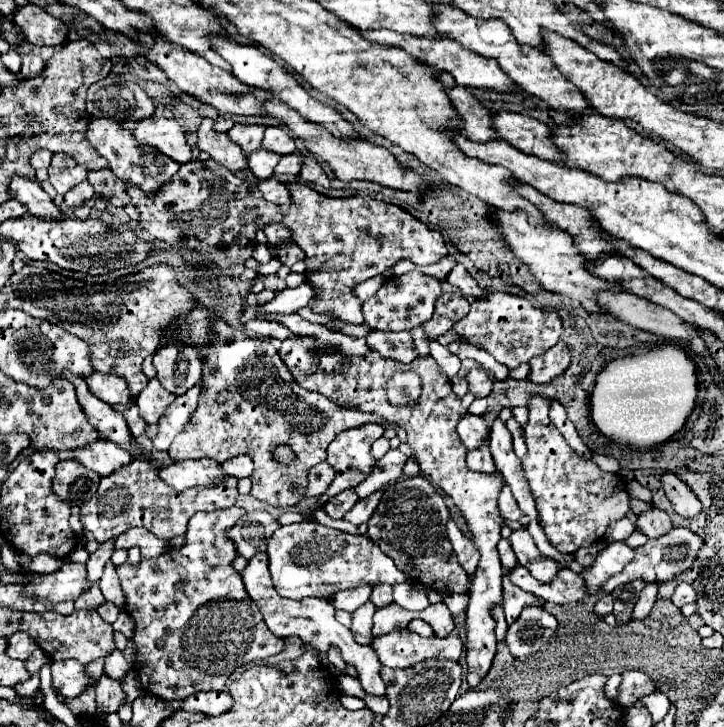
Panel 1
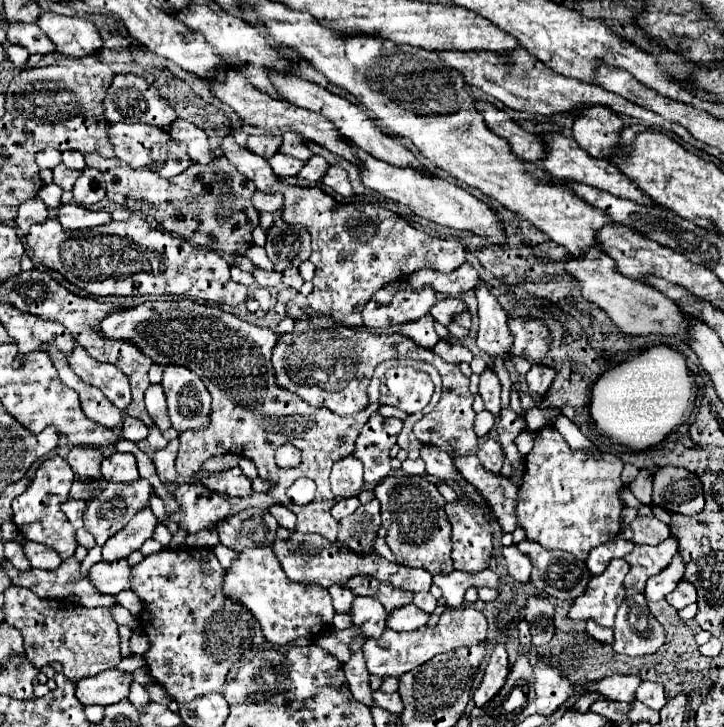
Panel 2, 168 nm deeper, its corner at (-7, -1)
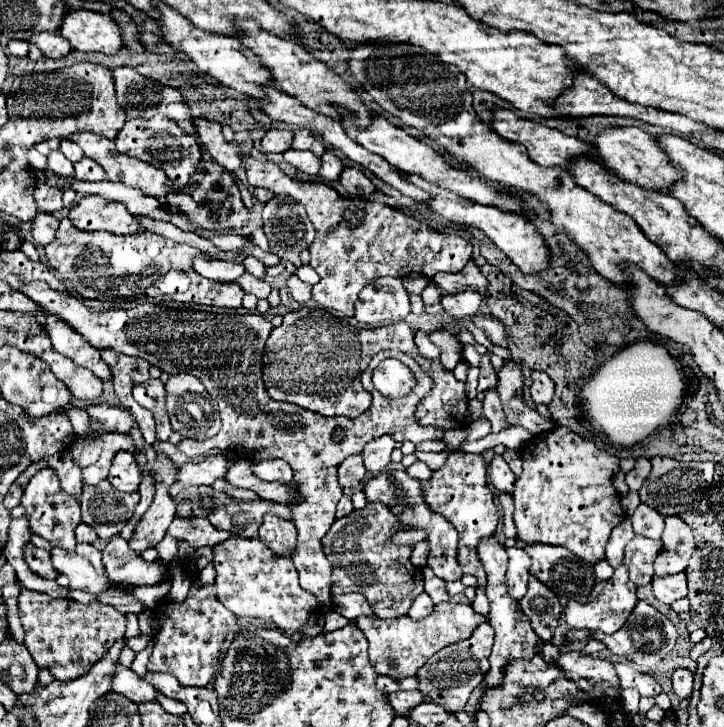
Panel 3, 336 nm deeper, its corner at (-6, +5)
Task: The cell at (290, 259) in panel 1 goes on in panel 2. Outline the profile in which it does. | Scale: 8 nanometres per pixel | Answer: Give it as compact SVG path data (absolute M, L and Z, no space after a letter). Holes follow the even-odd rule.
M275 214L275 224L267 232L267 256L275 264L277 272L283 272L291 266L299 266L309 258L311 238L307 230L289 228L291 224L283 222L279 214Z

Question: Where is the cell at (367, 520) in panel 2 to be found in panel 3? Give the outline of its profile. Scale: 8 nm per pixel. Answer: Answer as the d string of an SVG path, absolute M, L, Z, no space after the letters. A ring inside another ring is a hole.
M366 504L362 510L336 520L328 534L322 538L322 550L332 562L332 596L346 592L360 592L370 602L372 610L380 618L400 618L408 612L414 598L424 592L422 572L410 562L414 544L400 546L392 542L392 536L400 530L410 530L402 526L398 518L384 504Z

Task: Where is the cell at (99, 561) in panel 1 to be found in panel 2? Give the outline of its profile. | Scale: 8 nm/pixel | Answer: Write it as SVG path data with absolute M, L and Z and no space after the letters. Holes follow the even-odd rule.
M149 508L139 512L123 530L119 530L115 536L111 536L111 540L107 540L107 544L103 546L103 560L113 562L139 550L143 542L151 538L155 526L157 518Z

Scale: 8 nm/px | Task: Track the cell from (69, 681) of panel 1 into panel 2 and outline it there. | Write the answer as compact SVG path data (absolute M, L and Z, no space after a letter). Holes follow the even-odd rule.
M115 668L103 670L95 676L85 676L75 682L75 692L81 704L115 704L129 694L129 684L133 676L119 672Z

